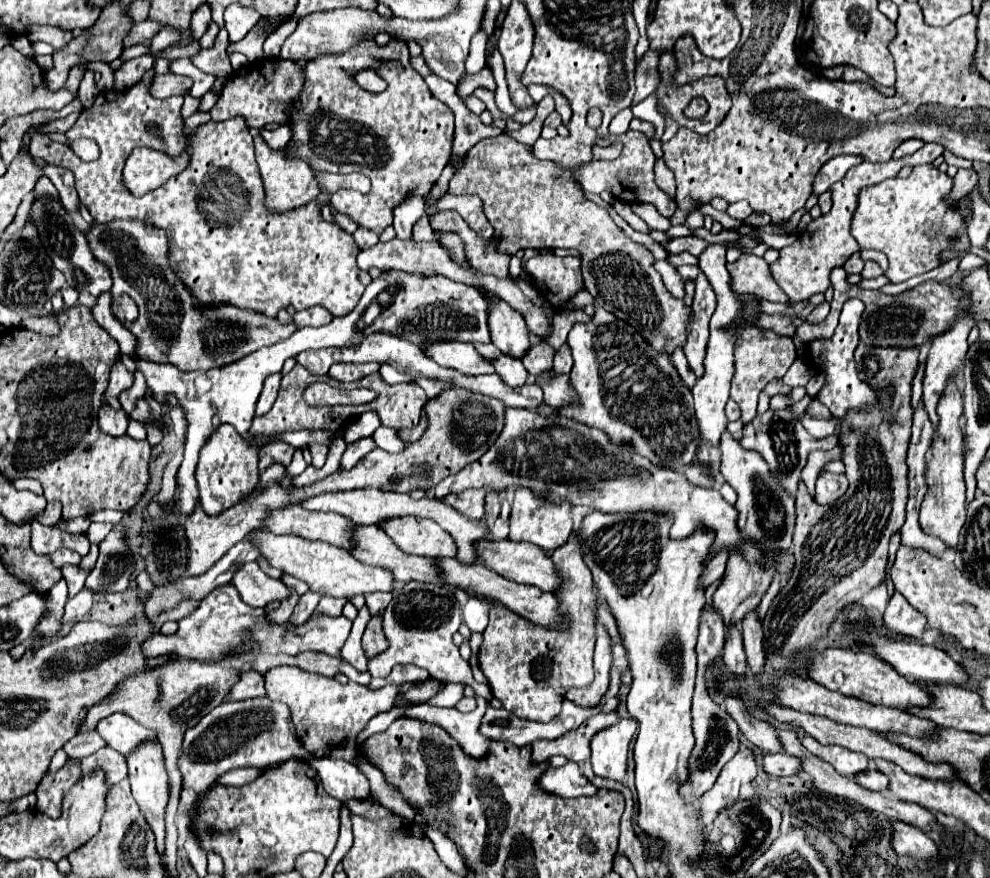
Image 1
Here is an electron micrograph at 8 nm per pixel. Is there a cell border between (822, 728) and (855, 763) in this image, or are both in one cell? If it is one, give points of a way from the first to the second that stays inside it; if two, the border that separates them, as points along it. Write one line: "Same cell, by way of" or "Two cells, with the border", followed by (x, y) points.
Two cells, with the border (806, 736), (813, 737), (821, 745), (838, 745), (855, 753), (862, 753), (870, 763)

